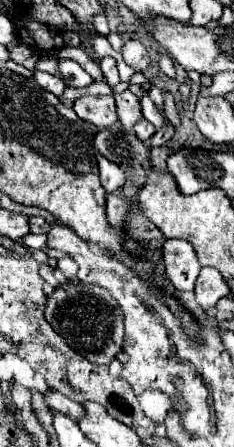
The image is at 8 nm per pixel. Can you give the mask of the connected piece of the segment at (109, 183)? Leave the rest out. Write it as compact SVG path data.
M96 154L96 160L98 160L98 168L100 168L100 180L102 180L102 186L106 188L106 192L112 192L120 186L124 186L124 170L120 166L116 166L112 160L104 158L102 154Z

